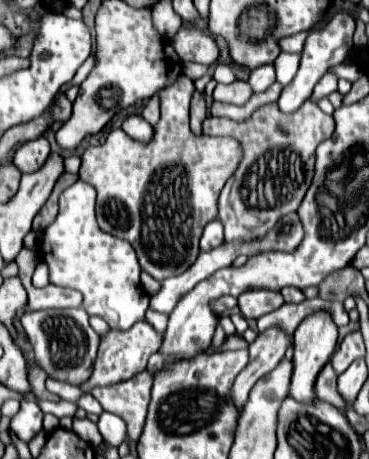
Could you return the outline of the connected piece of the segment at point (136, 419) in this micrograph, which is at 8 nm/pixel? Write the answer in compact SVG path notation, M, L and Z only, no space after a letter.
M143 370L131 380L125 380L121 384L109 388L93 388L91 394L99 400L103 410L113 412L125 420L129 438L137 442L147 416L151 384L153 384L151 372Z

